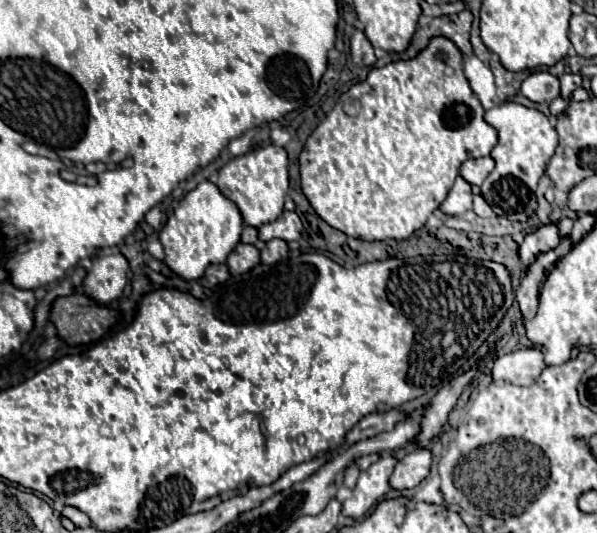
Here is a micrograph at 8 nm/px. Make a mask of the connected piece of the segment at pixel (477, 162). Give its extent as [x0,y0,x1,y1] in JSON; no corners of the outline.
[461,156,495,186]

